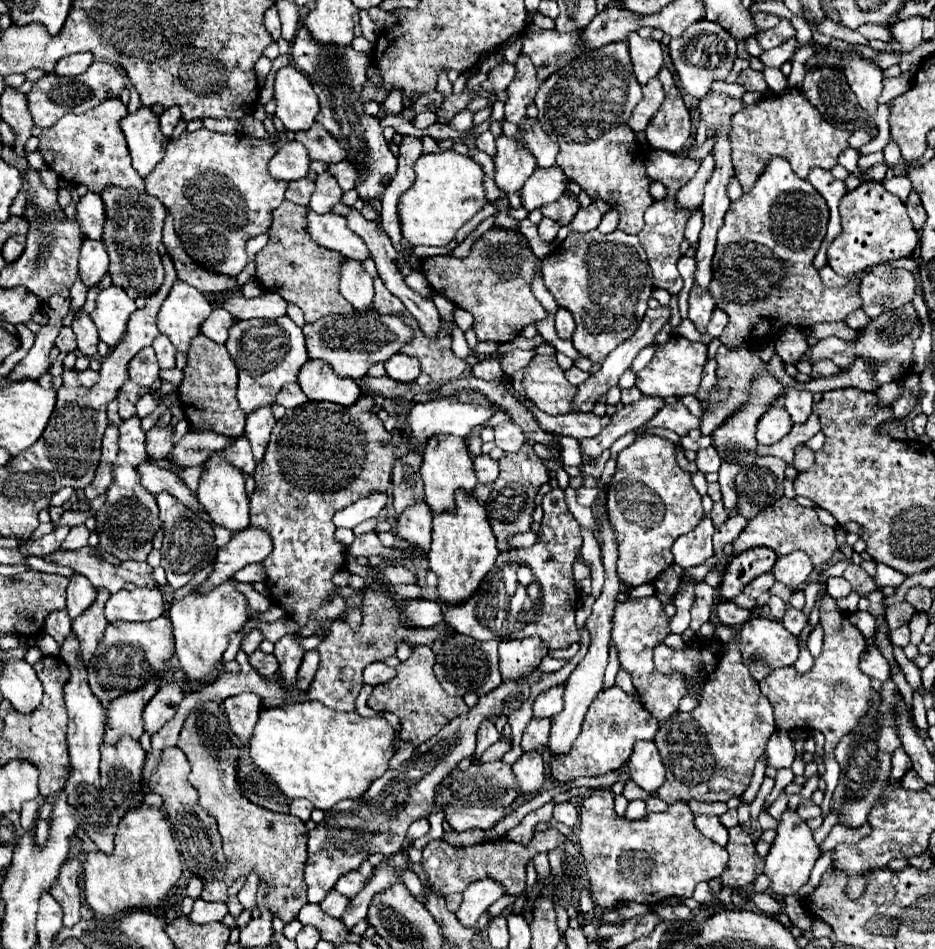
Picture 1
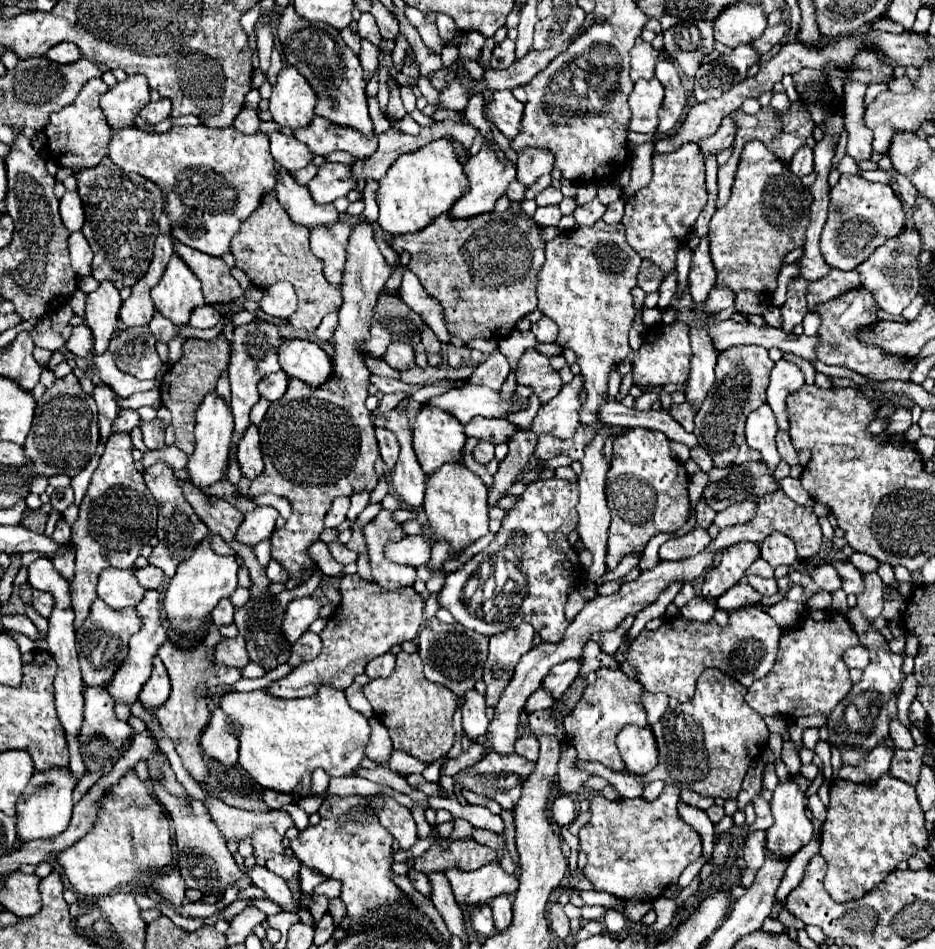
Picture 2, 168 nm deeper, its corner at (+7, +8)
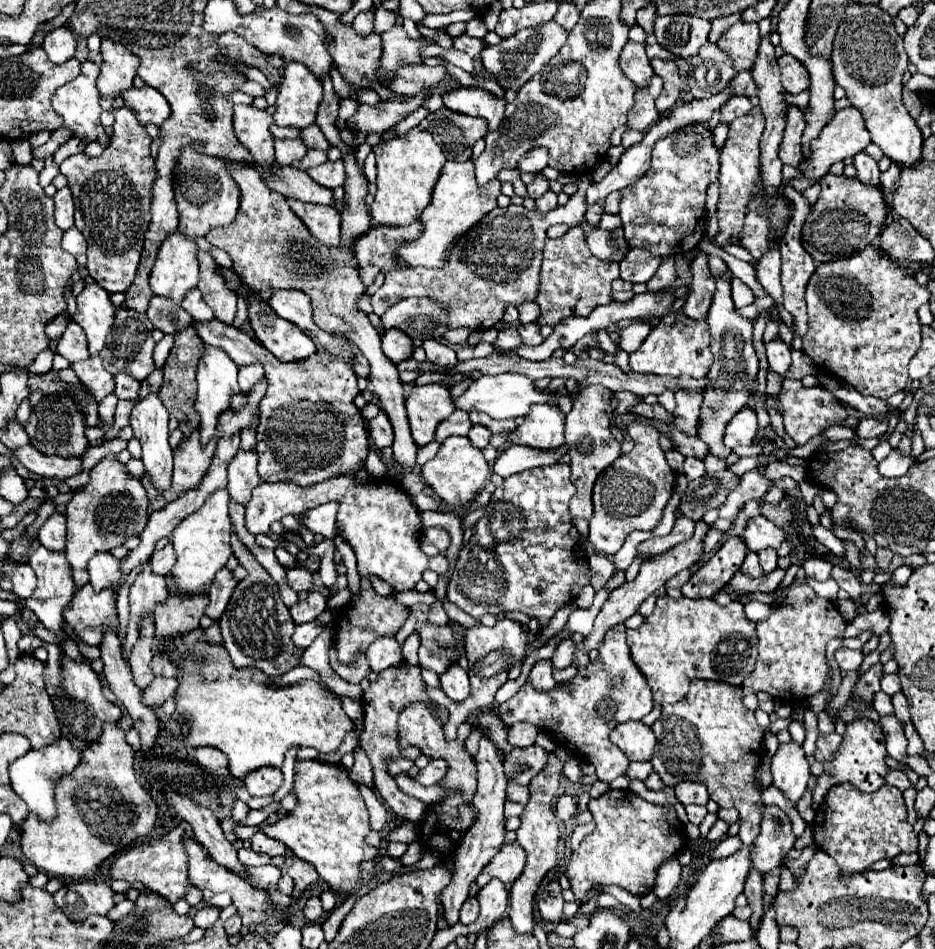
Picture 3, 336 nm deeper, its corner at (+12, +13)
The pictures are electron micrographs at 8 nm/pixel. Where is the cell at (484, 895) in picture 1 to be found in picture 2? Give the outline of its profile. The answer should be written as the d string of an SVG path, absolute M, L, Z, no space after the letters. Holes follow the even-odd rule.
M491 862L475 872L461 872L461 870L447 870L445 876L455 890L457 904L483 904L491 902L493 896L499 894L513 894L519 888L519 880L503 872L497 862Z

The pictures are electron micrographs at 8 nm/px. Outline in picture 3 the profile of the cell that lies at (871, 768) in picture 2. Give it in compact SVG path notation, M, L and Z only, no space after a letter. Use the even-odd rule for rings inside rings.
M820 733L820 735L818 735L818 741L816 741L816 753L814 753L816 761L826 761L826 759L830 759L830 755L836 753L840 741L842 741L842 737L840 737L838 733L830 733L830 735L822 735L822 733Z

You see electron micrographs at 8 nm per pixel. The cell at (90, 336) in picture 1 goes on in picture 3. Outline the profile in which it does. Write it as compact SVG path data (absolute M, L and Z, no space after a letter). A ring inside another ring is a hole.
M70 321L66 331L60 335L58 345L56 345L56 353L66 357L70 363L74 361L82 361L88 359L88 347L86 347L86 335L84 331L78 327L78 323Z

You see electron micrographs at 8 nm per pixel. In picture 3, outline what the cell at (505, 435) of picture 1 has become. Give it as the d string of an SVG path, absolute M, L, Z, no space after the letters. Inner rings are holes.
M456 409L448 419L444 419L436 431L436 443L442 443L446 437L450 435L468 435L472 423L468 419L468 413L466 411L460 411Z

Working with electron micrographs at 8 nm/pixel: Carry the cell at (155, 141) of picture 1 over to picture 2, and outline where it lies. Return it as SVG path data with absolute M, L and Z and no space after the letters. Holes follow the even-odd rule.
M127 76L127 80L117 82L107 94L101 96L101 110L107 118L107 124L113 130L131 128L135 116L149 102L149 86L143 76Z

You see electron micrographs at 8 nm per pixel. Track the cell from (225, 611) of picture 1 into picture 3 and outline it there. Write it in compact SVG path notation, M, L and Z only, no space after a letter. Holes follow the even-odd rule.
M226 489L212 493L204 501L204 507L188 515L170 535L170 543L174 545L176 555L178 555L178 561L172 569L172 581L176 583L182 595L206 591L214 581L214 573L226 567L228 557L232 555L232 545L230 545L232 523L228 517L228 503L230 503L230 497Z

